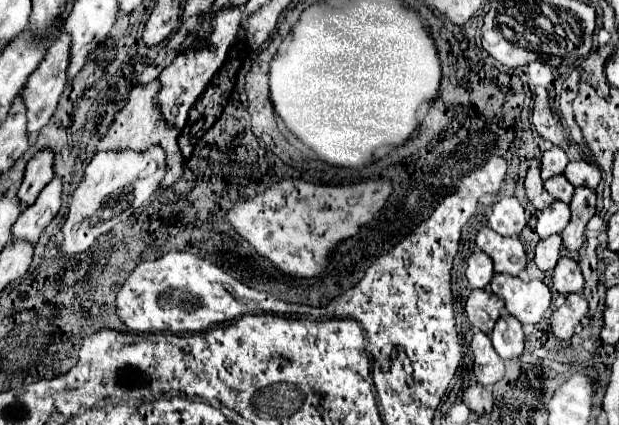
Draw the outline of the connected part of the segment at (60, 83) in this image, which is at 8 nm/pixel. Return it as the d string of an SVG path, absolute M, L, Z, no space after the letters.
M63 33L55 43L53 47L47 51L45 59L39 63L39 67L31 73L27 85L25 85L25 93L23 93L23 99L27 103L27 119L29 119L29 137L31 137L31 143L35 143L35 135L41 127L45 127L49 123L49 119L53 117L57 105L59 105L59 99L63 95L63 89L67 85L67 59L69 59L69 49L71 49L71 35Z

